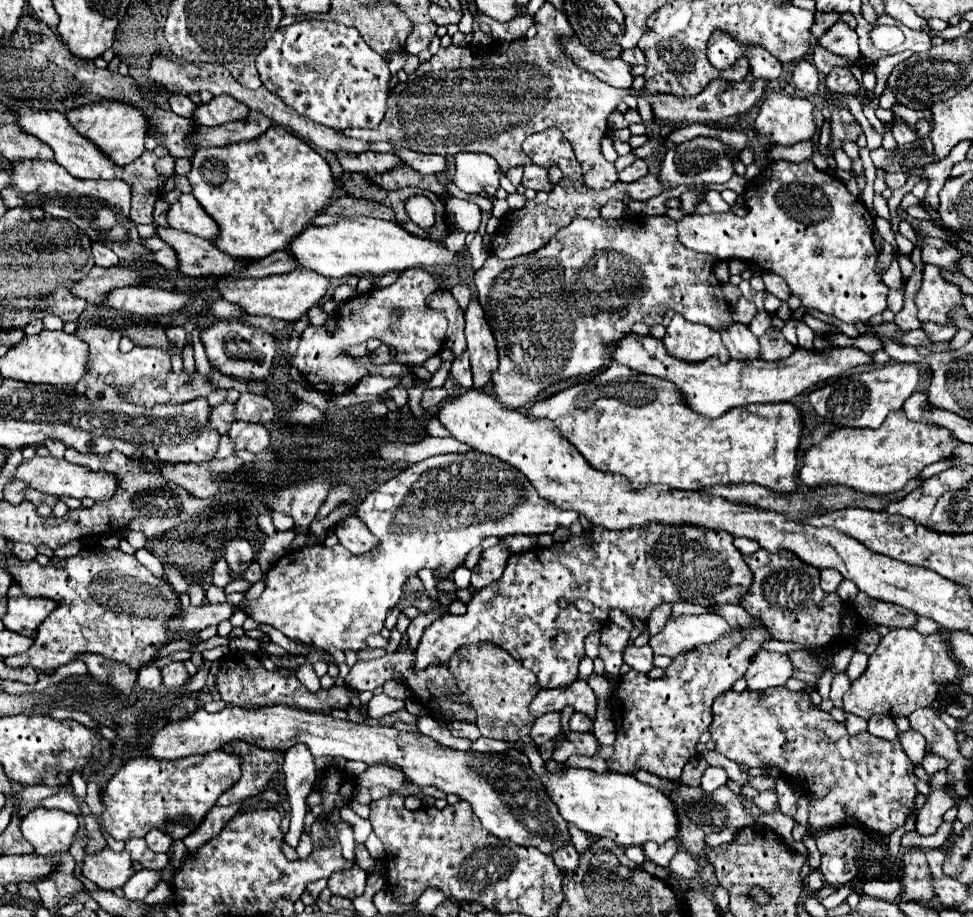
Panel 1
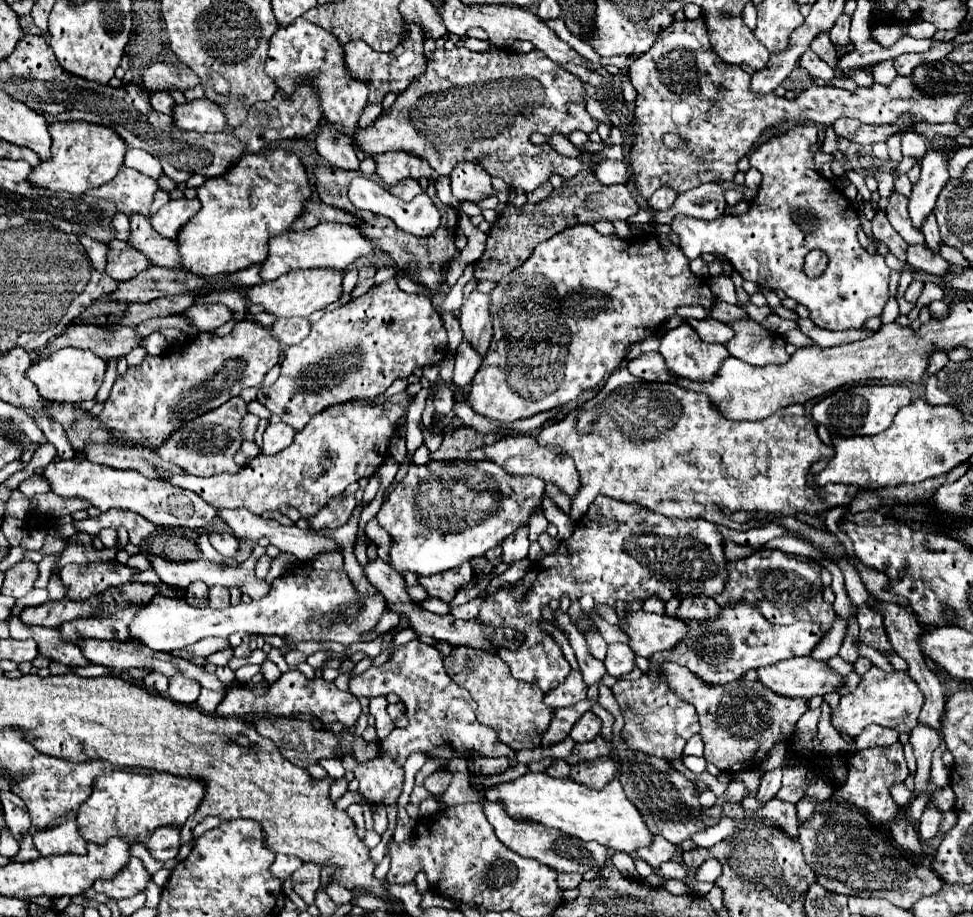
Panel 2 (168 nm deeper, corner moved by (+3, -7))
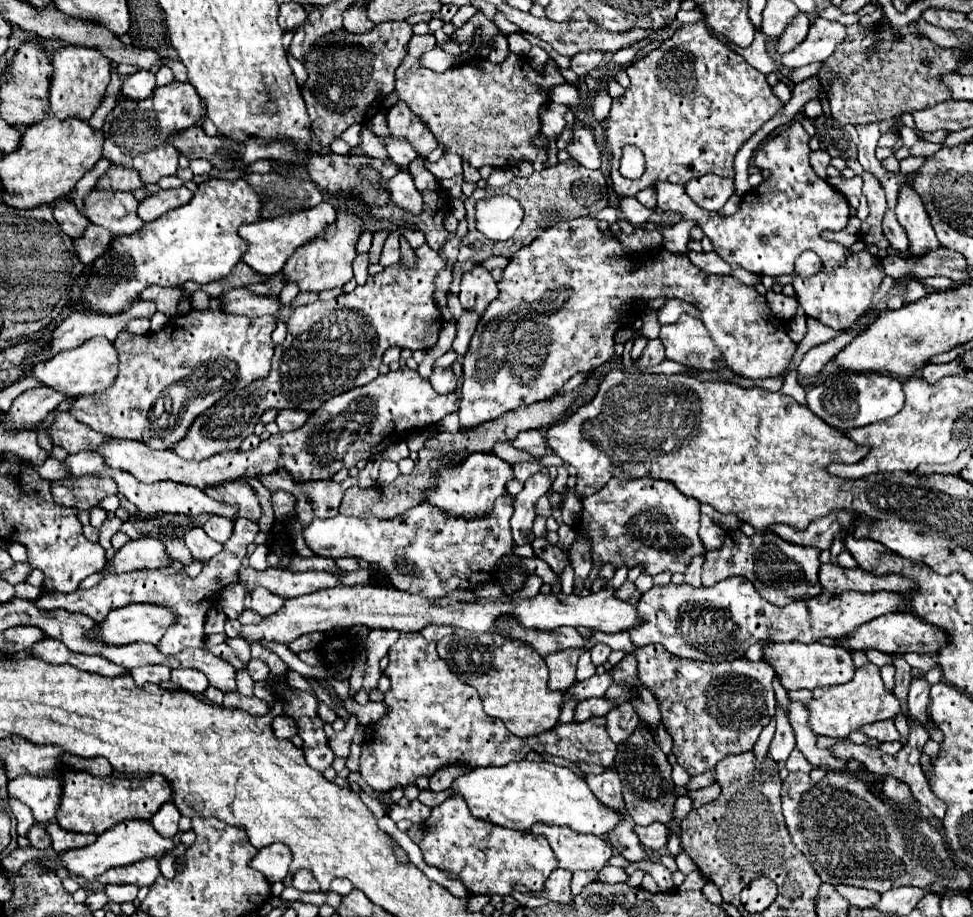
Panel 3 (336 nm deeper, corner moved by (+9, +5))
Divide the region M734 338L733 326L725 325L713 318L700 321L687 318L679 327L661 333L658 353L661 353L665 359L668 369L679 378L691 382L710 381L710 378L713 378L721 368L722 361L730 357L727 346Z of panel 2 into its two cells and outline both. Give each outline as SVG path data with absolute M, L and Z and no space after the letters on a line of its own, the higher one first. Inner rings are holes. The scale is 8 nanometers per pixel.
M687 318L686 322L689 322L689 325L692 325L693 329L697 330L698 337L701 337L703 341L709 344L721 344L727 347L728 343L735 338L733 326L725 325L725 323L716 321L713 318L700 321Z
M686 321L681 323L679 327L661 333L658 353L661 353L665 359L665 364L673 374L679 378L691 380L691 382L710 381L710 378L713 378L714 374L717 374L721 368L722 361L726 357L730 357L726 346L706 343L701 337L698 337L697 330L693 329L692 325Z

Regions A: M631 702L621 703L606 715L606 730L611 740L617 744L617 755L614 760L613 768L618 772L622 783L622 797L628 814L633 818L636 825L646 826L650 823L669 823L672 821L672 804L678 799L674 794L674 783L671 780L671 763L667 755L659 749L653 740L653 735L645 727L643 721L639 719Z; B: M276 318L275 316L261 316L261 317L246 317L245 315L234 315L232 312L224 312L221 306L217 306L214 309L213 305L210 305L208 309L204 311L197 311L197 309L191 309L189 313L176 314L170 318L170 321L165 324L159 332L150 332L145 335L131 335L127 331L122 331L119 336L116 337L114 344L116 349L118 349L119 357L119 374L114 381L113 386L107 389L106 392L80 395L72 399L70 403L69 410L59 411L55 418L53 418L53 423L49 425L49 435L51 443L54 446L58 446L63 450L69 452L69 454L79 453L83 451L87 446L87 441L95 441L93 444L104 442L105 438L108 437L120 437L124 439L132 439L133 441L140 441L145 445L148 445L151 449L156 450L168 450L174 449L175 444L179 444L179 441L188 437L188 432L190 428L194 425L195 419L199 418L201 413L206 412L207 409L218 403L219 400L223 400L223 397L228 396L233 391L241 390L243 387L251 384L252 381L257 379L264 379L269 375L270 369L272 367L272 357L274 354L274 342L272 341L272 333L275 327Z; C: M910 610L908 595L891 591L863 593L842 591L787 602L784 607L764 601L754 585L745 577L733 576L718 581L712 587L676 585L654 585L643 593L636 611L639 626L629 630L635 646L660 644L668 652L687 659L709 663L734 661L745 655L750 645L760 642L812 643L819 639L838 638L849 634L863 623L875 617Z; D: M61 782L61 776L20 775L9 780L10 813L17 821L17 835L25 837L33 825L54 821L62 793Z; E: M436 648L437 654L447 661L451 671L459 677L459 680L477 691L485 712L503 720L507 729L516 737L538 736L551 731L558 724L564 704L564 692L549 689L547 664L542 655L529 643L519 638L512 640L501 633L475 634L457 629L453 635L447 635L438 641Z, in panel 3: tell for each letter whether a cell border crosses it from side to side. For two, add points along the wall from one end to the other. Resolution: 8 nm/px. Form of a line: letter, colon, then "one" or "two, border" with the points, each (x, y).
A: two, border (639, 719), (630, 735), (618, 746)
B: two, border (69, 410), (77, 420), (97, 430), (105, 437)
C: one
D: two, border (10, 798), (13, 797), (25, 803), (36, 823)
E: one

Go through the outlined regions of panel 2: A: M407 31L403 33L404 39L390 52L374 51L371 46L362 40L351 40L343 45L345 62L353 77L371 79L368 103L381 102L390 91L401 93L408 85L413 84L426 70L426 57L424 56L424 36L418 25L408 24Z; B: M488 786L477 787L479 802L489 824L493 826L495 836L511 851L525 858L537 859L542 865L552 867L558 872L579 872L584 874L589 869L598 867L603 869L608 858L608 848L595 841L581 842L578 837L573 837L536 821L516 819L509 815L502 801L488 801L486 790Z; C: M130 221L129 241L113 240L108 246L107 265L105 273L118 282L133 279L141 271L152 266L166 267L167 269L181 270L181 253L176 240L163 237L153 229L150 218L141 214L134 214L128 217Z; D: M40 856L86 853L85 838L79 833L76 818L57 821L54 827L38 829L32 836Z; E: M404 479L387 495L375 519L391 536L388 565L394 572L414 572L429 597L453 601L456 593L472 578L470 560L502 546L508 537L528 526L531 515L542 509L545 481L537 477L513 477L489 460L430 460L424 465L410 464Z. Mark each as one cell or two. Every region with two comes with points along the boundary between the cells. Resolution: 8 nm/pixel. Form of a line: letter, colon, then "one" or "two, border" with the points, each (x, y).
A: one
B: one
C: two, border (127, 243), (132, 244), (139, 250), (152, 265)
D: one
E: two, border (469, 562), (466, 561), (455, 568), (418, 576)

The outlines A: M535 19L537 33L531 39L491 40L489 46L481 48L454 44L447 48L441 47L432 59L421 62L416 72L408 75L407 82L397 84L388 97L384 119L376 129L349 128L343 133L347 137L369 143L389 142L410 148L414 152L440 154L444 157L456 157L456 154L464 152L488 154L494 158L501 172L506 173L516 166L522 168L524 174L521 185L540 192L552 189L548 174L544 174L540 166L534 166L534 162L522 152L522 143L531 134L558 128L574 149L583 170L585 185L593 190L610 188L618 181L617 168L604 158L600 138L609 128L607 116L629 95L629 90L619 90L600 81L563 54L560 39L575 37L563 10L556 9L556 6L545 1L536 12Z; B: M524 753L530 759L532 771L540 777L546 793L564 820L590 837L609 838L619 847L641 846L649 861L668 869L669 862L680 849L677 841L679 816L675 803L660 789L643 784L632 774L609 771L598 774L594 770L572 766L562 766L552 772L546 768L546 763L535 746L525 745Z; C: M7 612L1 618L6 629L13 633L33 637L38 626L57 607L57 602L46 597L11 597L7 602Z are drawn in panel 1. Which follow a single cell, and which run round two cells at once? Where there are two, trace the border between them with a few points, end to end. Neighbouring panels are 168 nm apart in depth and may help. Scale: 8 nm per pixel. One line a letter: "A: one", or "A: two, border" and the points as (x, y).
A: one
B: two, border (676, 839), (671, 837), (662, 843), (648, 840), (641, 846)
C: one

